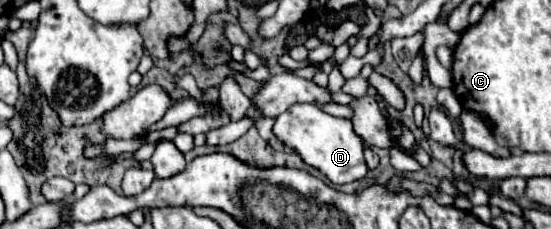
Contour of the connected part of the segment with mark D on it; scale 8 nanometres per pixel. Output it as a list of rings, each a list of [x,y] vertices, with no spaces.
[[[294,104],[282,112],[274,122],[274,136],[290,146],[306,164],[318,168],[332,184],[348,184],[366,176],[368,166],[362,150],[364,142],[356,136],[354,126],[346,118],[336,118],[316,104]]]

